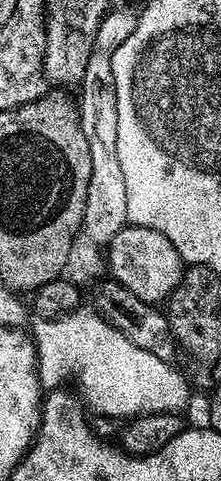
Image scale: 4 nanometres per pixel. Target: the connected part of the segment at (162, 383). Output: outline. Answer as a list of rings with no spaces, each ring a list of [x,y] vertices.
[[[79,309],[56,319],[37,318],[35,322],[36,369],[45,392],[63,388],[68,378],[76,379],[75,390],[89,412],[121,421],[137,415],[187,412],[189,380],[185,376],[183,379],[171,362],[140,351],[117,334],[97,310]]]

